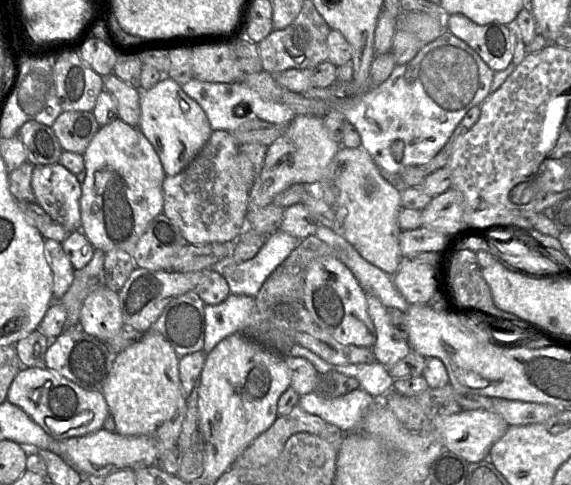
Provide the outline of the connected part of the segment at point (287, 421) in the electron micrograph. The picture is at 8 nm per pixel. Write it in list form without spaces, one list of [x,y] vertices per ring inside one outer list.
[[[297,403],[292,411],[285,416],[278,416],[273,425],[257,436],[235,459],[232,466],[239,466],[243,468],[259,468],[274,461],[282,452],[286,441],[294,434],[300,432],[307,432],[309,434],[317,435],[320,438],[329,442],[336,450],[339,450],[341,442],[344,437],[343,431],[337,426],[329,424],[319,418],[304,411]]]

